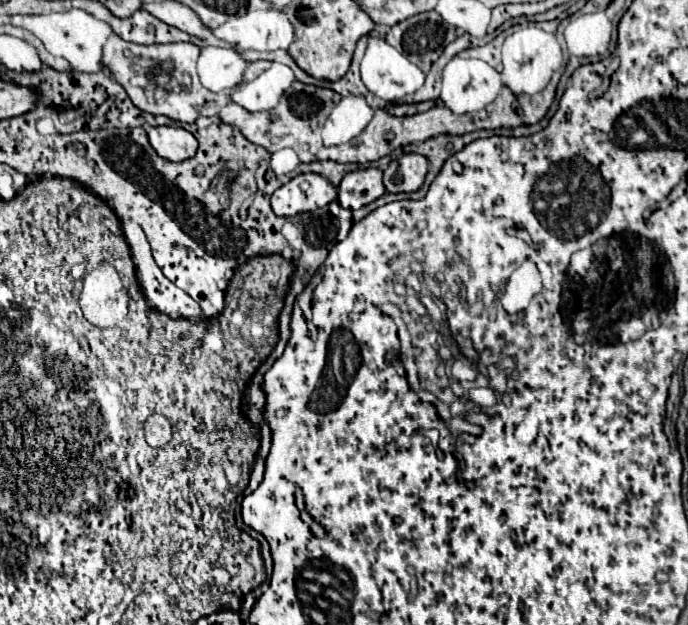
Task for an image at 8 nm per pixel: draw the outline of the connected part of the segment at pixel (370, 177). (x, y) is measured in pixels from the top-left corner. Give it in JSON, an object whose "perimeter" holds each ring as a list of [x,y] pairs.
{"perimeter":[[[364,168],[356,172],[348,172],[338,186],[338,202],[344,208],[358,210],[386,192],[382,184],[382,170]]]}

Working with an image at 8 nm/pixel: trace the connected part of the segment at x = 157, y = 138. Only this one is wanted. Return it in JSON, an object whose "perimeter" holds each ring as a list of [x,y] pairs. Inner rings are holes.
{"perimeter":[[[152,126],[148,128],[148,140],[158,156],[170,162],[182,162],[186,158],[192,158],[198,146],[196,138],[188,130],[176,126]]]}

